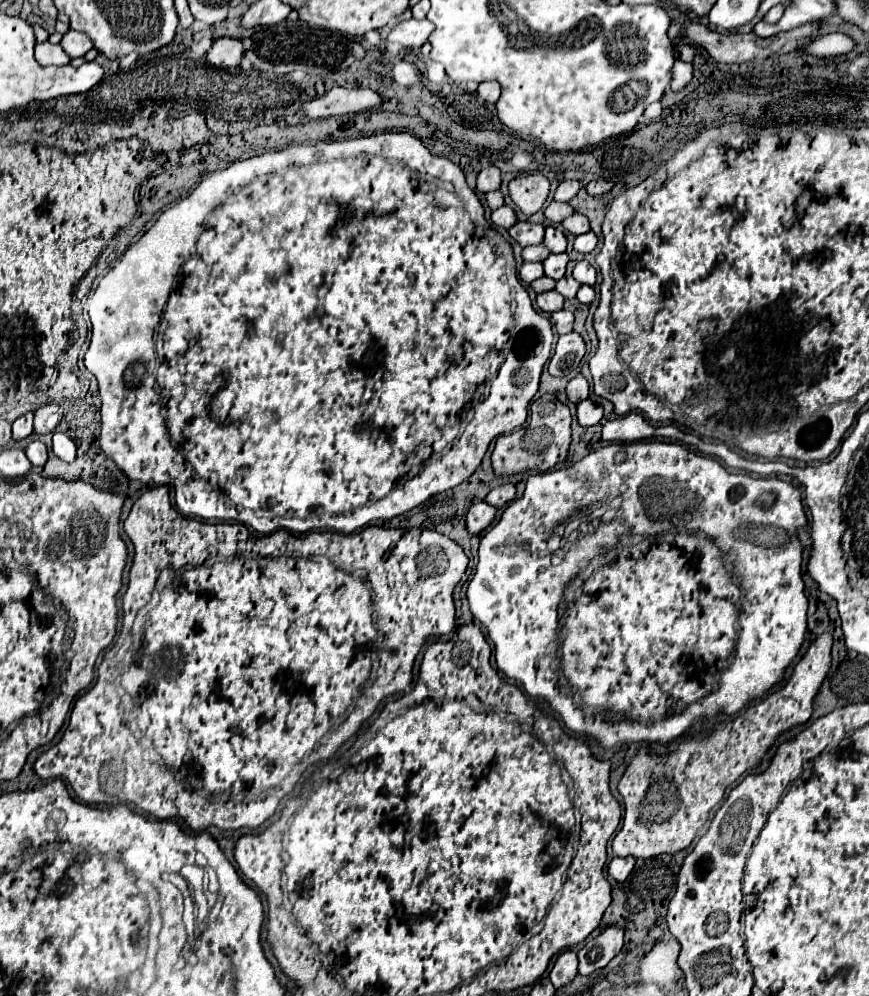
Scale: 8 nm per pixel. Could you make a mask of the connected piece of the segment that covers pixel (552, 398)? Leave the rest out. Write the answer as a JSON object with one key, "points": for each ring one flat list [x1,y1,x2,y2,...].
{"points":[[542,395,530,407,532,419,528,427,512,433,504,433,496,439,492,451,492,467,498,475,512,475,520,471,548,471,556,463,564,461,570,445,570,409,558,401,556,395]]}

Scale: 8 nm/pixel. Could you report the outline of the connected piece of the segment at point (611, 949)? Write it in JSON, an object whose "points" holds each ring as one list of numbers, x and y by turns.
{"points":[[618,927,604,929,598,937,588,939,578,951,578,973,590,975,596,969,608,965,612,957,616,957,624,943,624,931]]}

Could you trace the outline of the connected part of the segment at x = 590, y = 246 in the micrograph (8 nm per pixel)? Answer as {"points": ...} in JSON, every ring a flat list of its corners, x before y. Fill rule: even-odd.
{"points":[[584,233,584,235,578,235,576,241,574,241,574,249,580,251,580,253,592,253,596,249,596,243,598,243,598,237,596,233]]}

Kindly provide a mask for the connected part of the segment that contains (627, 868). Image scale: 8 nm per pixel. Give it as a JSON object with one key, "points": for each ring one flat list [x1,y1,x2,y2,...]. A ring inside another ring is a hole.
{"points":[[614,857,614,859,610,861,610,865,608,865,608,875,610,875,612,879,616,879,618,883,622,883,622,881,626,881,628,875,632,873,634,863,636,863,634,857]]}

